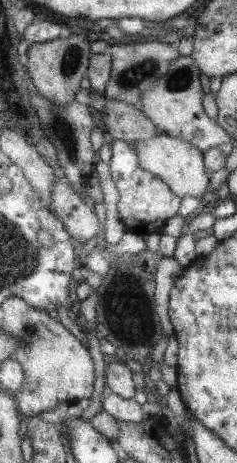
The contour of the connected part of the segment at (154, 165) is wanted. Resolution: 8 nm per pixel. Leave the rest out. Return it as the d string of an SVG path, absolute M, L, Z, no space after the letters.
M165 132L155 138L133 142L130 146L137 153L137 160L140 161L141 168L165 181L179 197L184 198L184 196L190 195L201 199L204 196L204 190L208 190L206 188L208 174L204 176L204 154L189 142L171 137Z

